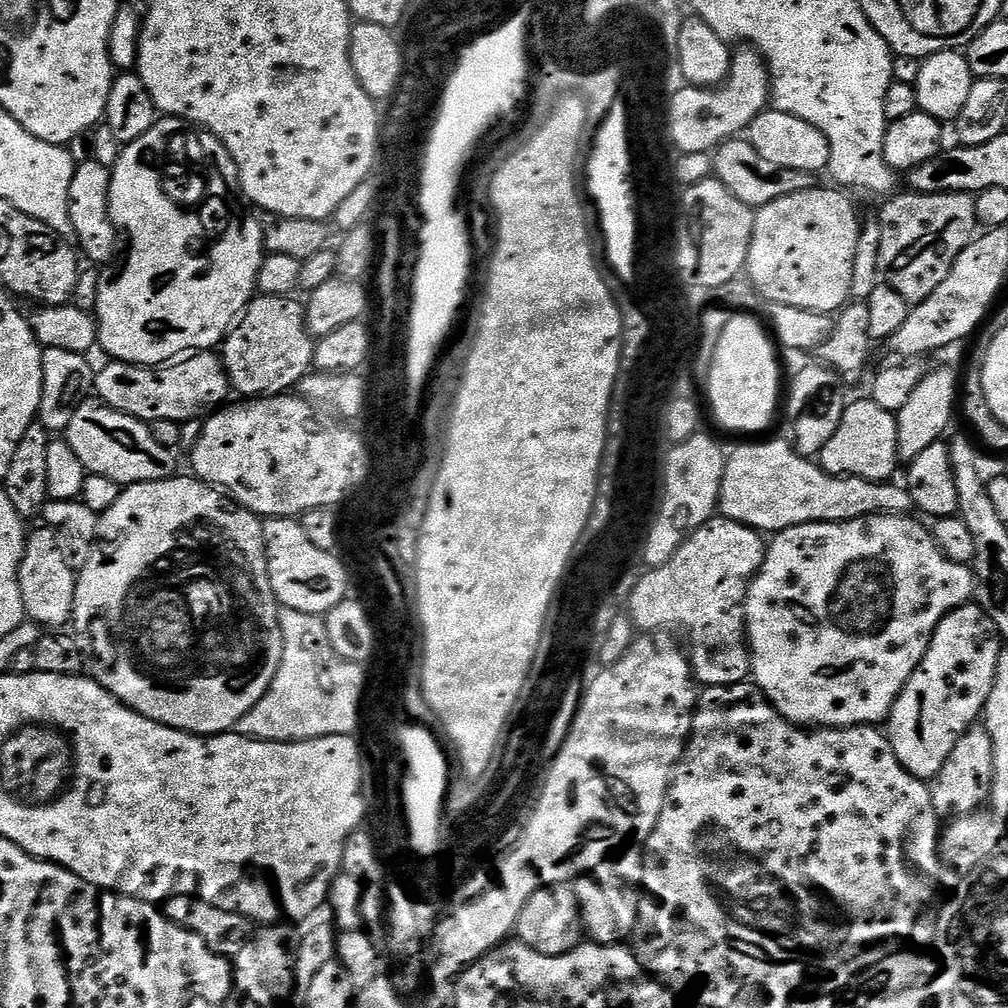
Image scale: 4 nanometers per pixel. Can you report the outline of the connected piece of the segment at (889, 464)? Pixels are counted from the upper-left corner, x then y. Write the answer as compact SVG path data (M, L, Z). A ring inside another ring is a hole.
M872 399L856 400L845 407L834 438L822 446L818 463L831 476L857 476L863 480L891 481L896 472L898 454L898 426L895 415L878 406Z

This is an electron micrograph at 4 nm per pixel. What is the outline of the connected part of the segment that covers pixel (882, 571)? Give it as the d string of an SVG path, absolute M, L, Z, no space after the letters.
M886 514L885 516L863 516L862 518L854 518L846 522L818 522L817 524L799 524L793 528L787 528L781 532L775 533L771 537L770 543L767 545L764 553L764 561L762 566L756 571L756 577L752 579L748 586L748 596L744 599L744 631L748 641L748 650L752 654L752 670L751 679L757 688L764 693L769 704L773 704L778 710L778 714L782 714L782 718L786 718L792 724L799 724L801 728L859 728L861 726L880 726L885 723L890 714L890 710L894 706L894 702L898 698L898 694L902 694L902 690L906 686L906 682L910 678L910 674L914 674L914 670L918 666L918 662L922 662L922 658L926 654L926 650L932 641L934 630L942 622L942 618L946 618L946 614L950 614L956 608L961 608L963 604L969 603L974 596L974 577L972 569L969 565L959 564L950 558L946 558L943 550L936 545L936 540L932 536L931 531L927 527L923 528L918 521L912 520L911 515L895 516L894 514Z

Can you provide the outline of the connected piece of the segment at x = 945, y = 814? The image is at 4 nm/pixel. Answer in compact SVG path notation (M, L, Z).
M973 726L969 728L966 734L962 734L962 738L958 738L954 750L950 750L950 758L946 758L942 770L938 770L938 774L932 777L928 784L928 789L930 790L930 802L934 806L936 815L941 818L955 818L958 816L965 816L971 812L981 811L981 809L989 803L992 794L993 778L994 746L990 742L990 734L983 726Z

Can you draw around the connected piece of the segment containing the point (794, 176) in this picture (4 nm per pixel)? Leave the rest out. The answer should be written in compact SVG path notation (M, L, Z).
M746 138L725 140L715 149L712 166L715 179L720 180L722 186L726 186L726 190L730 190L734 198L738 198L738 202L754 210L765 208L770 202L789 196L791 192L805 192L818 184L815 172L779 168L774 166L774 162L766 162L766 158L762 158L762 154L758 154L758 150L754 150L754 146Z

